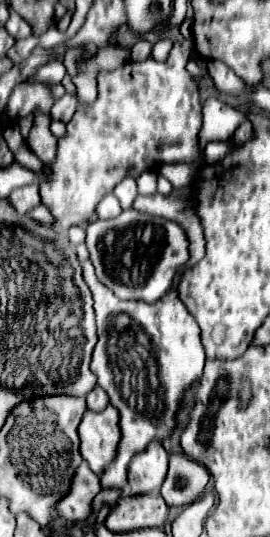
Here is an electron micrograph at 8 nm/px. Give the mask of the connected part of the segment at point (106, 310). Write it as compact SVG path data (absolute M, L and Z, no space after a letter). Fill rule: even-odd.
M90 260L84 262L84 280L94 296L98 326L92 372L98 376L98 384L106 390L110 404L116 406L122 416L122 444L118 446L118 460L102 472L102 488L124 488L130 460L136 454L142 454L152 440L162 442L174 432L182 398L202 376L204 348L200 344L200 328L176 292L168 292L154 304L120 300L114 292L110 292L110 288L96 280ZM122 312L140 326L108 326L110 316L118 316Z

